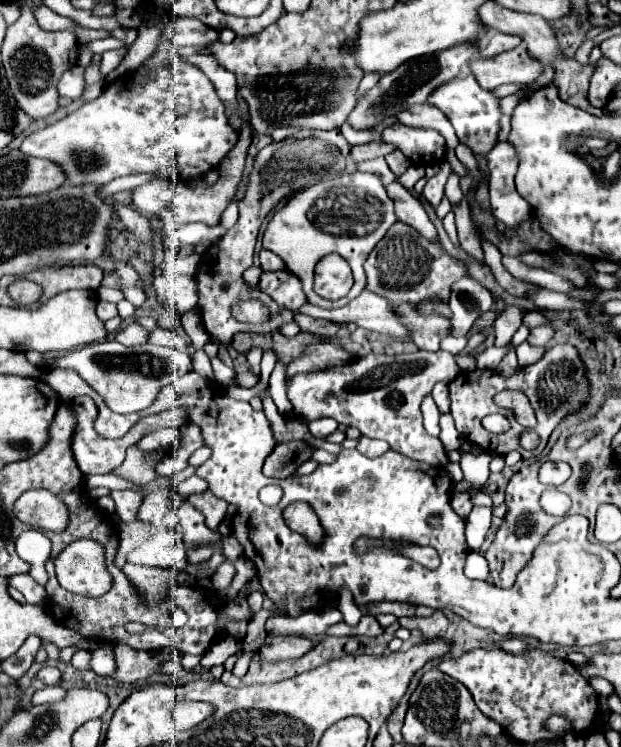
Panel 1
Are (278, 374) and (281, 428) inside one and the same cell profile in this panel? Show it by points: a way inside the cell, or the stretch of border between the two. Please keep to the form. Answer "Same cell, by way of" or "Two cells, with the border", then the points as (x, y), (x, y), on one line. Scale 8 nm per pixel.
Two cells, with the border (268, 386), (270, 389), (271, 397), (278, 409), (279, 414), (287, 420), (292, 420), (295, 418)

